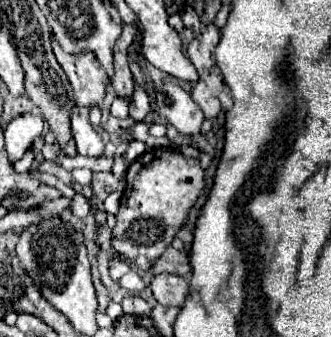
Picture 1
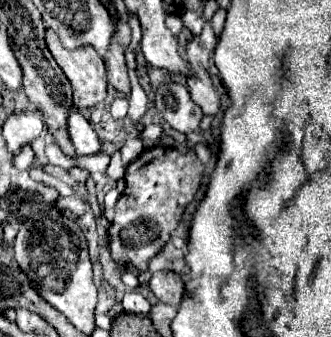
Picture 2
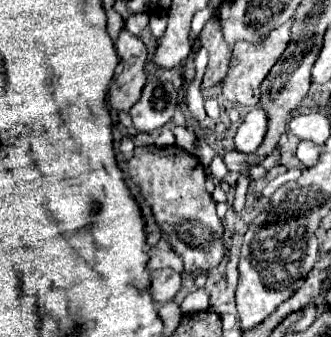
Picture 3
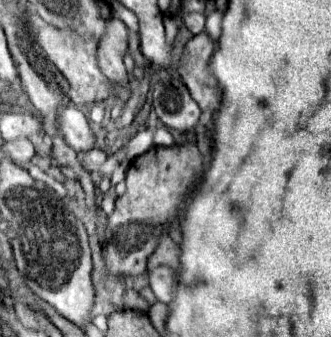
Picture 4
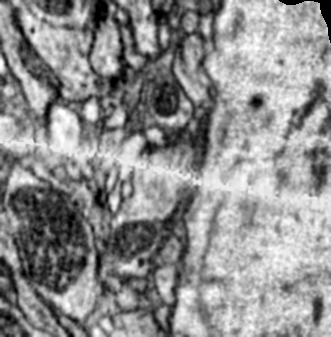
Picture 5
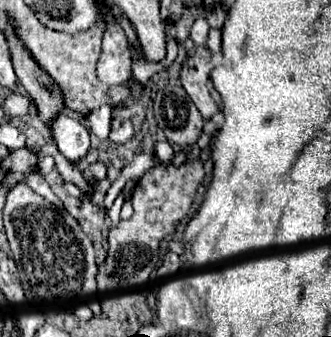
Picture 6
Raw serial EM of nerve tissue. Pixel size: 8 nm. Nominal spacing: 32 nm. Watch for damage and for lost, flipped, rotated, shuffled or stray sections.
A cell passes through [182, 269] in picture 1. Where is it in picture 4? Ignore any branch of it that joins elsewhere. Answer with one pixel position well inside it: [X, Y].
[168, 254]

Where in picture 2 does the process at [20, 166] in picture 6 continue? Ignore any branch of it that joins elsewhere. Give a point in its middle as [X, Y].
[26, 158]

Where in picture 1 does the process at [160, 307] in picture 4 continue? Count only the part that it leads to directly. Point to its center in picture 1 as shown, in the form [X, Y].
[164, 317]

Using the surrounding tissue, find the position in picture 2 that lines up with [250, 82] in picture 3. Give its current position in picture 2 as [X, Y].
[80, 82]

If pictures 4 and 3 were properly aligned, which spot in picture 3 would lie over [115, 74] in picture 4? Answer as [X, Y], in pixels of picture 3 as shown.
[215, 74]

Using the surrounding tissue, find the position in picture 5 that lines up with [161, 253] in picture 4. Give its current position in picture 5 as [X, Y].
[167, 254]

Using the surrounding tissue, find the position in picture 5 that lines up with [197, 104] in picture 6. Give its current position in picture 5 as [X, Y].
[187, 89]

